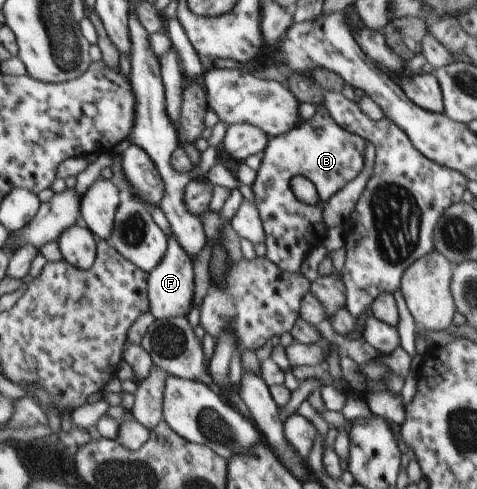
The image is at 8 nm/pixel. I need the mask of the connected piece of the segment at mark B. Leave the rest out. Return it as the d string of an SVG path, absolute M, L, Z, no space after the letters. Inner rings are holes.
M323 105L316 106L317 112L311 119L268 141L252 185L266 235L266 256L286 272L299 272L309 252L322 243L327 230L322 218L324 205L353 181L365 165L366 140L343 129ZM295 175L302 175L315 184L320 199L315 207L299 201L293 195L290 179Z

